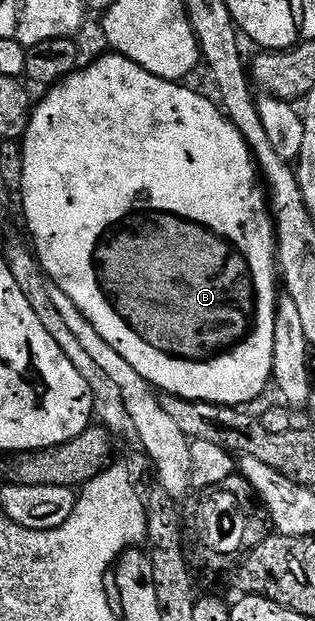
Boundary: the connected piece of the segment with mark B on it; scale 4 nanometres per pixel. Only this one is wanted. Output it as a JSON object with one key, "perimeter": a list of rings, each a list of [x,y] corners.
{"perimeter":[[[110,51],[107,54],[107,57],[102,57],[99,61],[92,62],[91,65],[83,64],[64,78],[63,81],[45,90],[46,98],[39,105],[37,102],[33,106],[30,122],[26,128],[26,135],[20,142],[22,154],[24,155],[24,179],[22,180],[20,196],[22,196],[22,209],[26,212],[26,225],[30,228],[31,235],[34,236],[32,249],[37,256],[38,264],[41,265],[45,276],[60,291],[64,291],[64,295],[68,295],[68,299],[72,299],[73,308],[82,311],[88,322],[92,323],[92,327],[100,333],[101,338],[114,351],[118,351],[155,390],[180,399],[203,401],[208,404],[235,407],[249,406],[249,401],[256,400],[265,391],[266,385],[268,389],[274,376],[272,371],[272,347],[276,343],[276,307],[280,296],[280,274],[278,272],[278,251],[274,240],[274,222],[270,215],[268,194],[265,188],[260,187],[260,174],[258,166],[254,164],[254,155],[250,152],[244,135],[240,135],[240,131],[230,122],[230,118],[226,116],[225,112],[215,102],[214,106],[204,94],[189,89],[189,84],[160,79],[156,75],[144,71],[139,65],[129,61],[127,57],[121,57],[119,53]]]}

